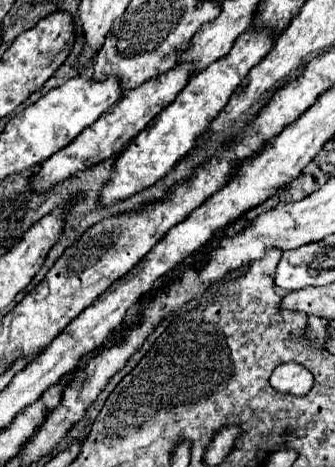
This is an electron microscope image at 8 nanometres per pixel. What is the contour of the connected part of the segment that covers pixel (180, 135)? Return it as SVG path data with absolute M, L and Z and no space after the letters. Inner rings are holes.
M247 31L237 37L233 49L221 59L215 61L215 65L209 65L203 73L195 73L195 77L189 79L185 89L177 95L177 99L167 105L151 123L147 125L131 143L129 147L117 157L113 165L113 173L103 185L97 203L101 207L109 207L115 203L121 203L129 199L131 195L155 185L159 179L163 179L189 151L191 145L195 145L195 137L211 125L213 117L227 105L231 93L241 85L241 81L247 77L249 69L257 65L273 47L271 37L247 37Z

